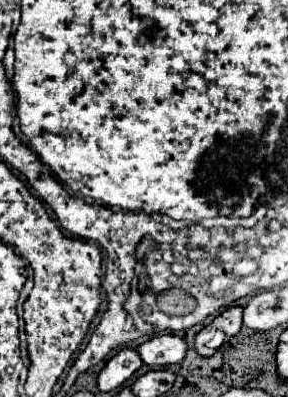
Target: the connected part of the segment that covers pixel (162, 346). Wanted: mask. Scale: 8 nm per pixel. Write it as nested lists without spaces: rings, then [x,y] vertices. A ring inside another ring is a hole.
[[[163,334],[163,336],[155,336],[143,342],[137,348],[137,352],[141,360],[149,366],[167,366],[167,364],[177,364],[185,358],[187,344],[181,336]]]

